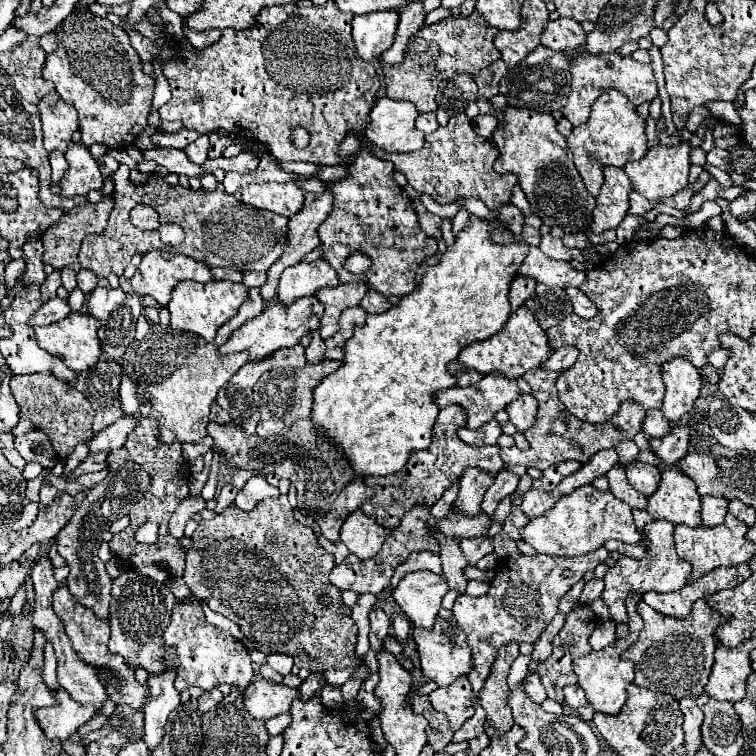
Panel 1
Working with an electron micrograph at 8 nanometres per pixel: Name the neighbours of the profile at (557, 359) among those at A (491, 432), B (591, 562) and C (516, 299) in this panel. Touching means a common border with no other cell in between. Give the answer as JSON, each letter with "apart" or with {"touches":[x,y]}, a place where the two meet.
{"A":"apart","B":"apart","C":"apart"}

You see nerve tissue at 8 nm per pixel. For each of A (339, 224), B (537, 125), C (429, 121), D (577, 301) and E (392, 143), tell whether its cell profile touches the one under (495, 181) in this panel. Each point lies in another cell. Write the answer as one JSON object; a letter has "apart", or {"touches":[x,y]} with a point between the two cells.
{"A":{"touches":[380,157]},"B":{"touches":[495,161]},"C":{"touches":[433,132]},"D":"apart","E":{"touches":[394,153]}}

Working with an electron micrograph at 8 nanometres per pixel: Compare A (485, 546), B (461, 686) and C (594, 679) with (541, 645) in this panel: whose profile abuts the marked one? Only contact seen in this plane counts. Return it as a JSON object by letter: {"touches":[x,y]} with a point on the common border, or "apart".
{"A":"apart","B":"apart","C":"apart"}

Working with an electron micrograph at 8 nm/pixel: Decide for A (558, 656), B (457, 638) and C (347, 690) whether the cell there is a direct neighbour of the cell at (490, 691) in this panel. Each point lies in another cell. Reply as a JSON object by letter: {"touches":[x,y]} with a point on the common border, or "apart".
{"A":"apart","B":"apart","C":"apart"}

